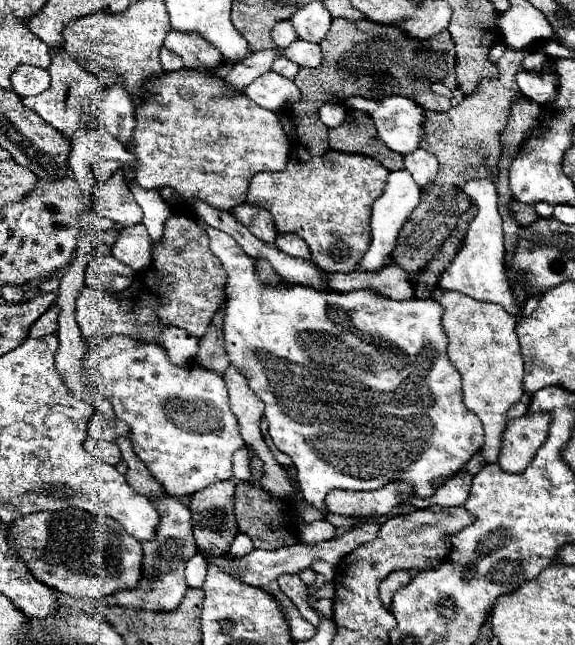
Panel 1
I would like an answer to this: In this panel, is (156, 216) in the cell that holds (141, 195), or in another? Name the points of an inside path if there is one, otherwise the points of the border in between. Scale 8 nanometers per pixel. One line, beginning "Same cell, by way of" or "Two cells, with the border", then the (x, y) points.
Same cell, by way of (150, 206)

